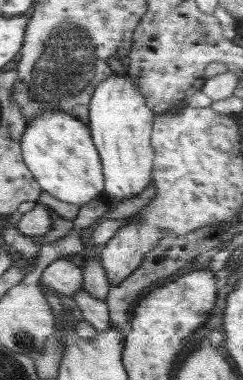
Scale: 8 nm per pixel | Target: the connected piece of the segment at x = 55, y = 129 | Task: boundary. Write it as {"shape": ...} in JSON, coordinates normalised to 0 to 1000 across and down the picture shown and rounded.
{"shape":[[[206,289],[111,329],[91,358],[91,418],[144,471],[210,518],[284,534],[350,539],[424,503],[420,424],[387,376],[366,329],[325,318],[309,303]]]}

